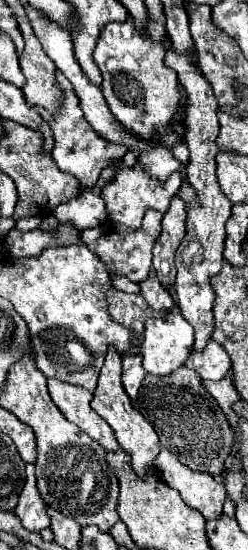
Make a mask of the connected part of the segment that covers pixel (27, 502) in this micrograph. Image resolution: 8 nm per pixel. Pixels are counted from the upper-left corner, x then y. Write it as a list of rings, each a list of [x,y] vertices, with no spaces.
[[[26,465],[26,483],[20,491],[20,501],[16,507],[16,515],[20,517],[22,525],[28,531],[42,531],[50,527],[50,515],[48,505],[44,503],[34,475],[34,465]]]

